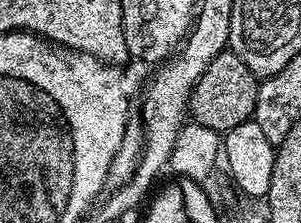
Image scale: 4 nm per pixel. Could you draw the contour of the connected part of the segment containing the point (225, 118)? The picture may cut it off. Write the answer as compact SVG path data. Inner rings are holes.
M230 48L223 50L201 72L201 80L191 93L190 117L205 128L213 128L220 132L229 131L245 121L253 118L257 104L257 92L260 79Z

